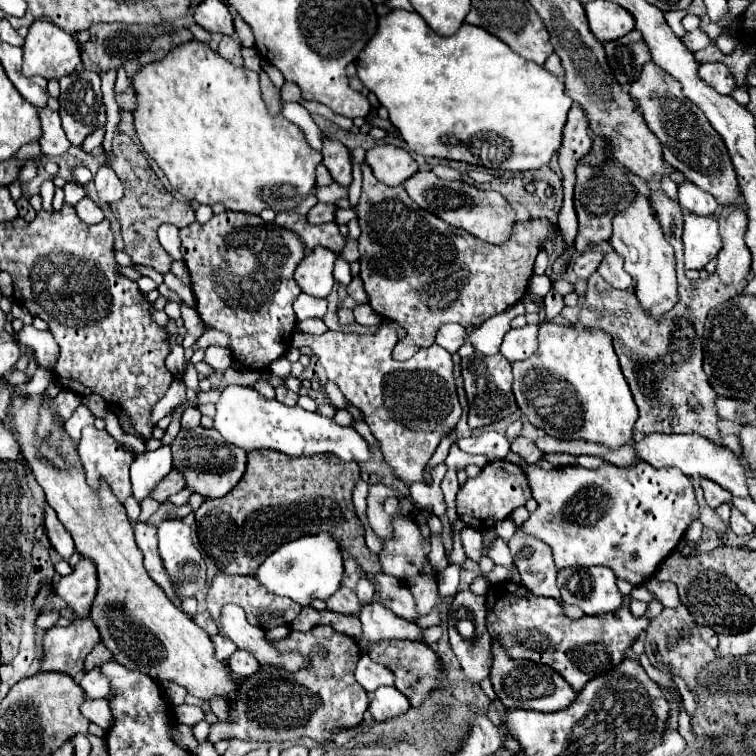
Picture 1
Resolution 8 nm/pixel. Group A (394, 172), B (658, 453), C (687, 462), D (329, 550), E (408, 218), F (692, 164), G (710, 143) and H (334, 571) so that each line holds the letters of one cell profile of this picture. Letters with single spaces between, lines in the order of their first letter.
A
B C
D H
E
F G

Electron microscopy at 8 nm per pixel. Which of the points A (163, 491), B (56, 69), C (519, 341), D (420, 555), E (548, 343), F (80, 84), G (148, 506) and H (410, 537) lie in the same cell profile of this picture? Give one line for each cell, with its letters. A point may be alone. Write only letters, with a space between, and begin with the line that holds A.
A
B
C
D H
E
F
G

